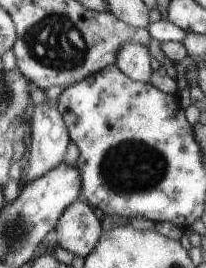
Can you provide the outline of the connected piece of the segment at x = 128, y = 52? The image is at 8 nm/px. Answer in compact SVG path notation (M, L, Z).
M126 43L117 54L114 65L121 68L135 82L147 84L153 72L150 67L152 57L154 56L151 55L148 46L144 47L140 43Z

